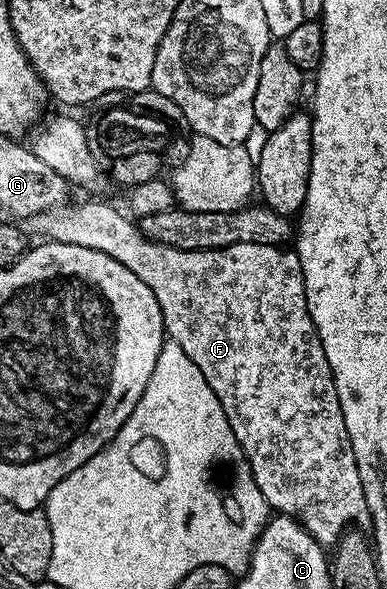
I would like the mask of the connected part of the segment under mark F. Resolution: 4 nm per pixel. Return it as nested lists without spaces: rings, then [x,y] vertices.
[[[79,203],[76,207],[71,206],[55,207],[40,215],[32,215],[29,224],[31,223],[32,229],[44,240],[53,243],[68,243],[69,245],[85,245],[85,249],[97,249],[101,253],[113,257],[113,261],[121,261],[121,265],[125,265],[125,269],[137,273],[137,277],[141,277],[141,281],[145,281],[145,285],[149,285],[149,289],[153,289],[153,293],[157,297],[157,305],[161,305],[163,326],[170,342],[178,345],[179,350],[185,353],[185,357],[189,361],[193,361],[193,365],[197,365],[197,369],[201,369],[205,381],[209,381],[209,389],[213,389],[217,401],[221,401],[221,409],[241,445],[244,457],[249,461],[253,481],[257,485],[260,495],[265,497],[268,508],[272,512],[287,515],[298,521],[325,549],[334,548],[343,532],[352,525],[366,524],[369,516],[365,501],[365,489],[361,485],[361,473],[357,473],[357,457],[353,457],[349,429],[345,429],[345,417],[341,409],[341,401],[337,397],[337,385],[333,381],[333,373],[329,369],[329,361],[325,357],[321,337],[313,325],[313,317],[309,317],[299,254],[293,249],[284,249],[282,246],[269,243],[242,243],[241,245],[222,247],[216,251],[186,251],[164,243],[154,243],[153,240],[145,238],[143,232],[122,210],[119,212],[117,208],[110,207],[107,203]]]

